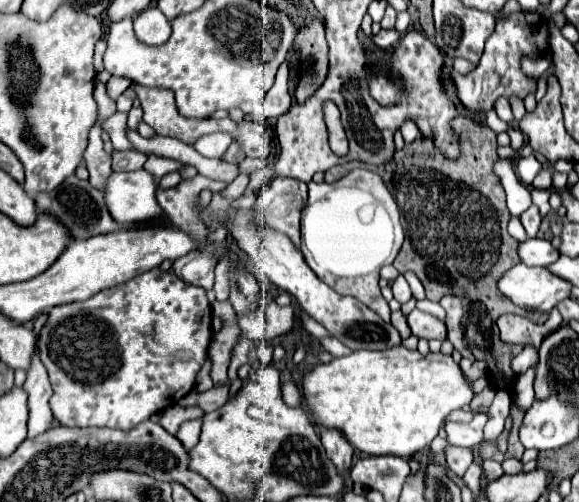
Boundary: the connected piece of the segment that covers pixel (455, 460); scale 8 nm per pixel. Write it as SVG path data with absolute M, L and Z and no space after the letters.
M449 445L445 451L445 461L451 471L455 471L459 477L463 477L467 467L473 463L473 453L471 453L471 449Z

